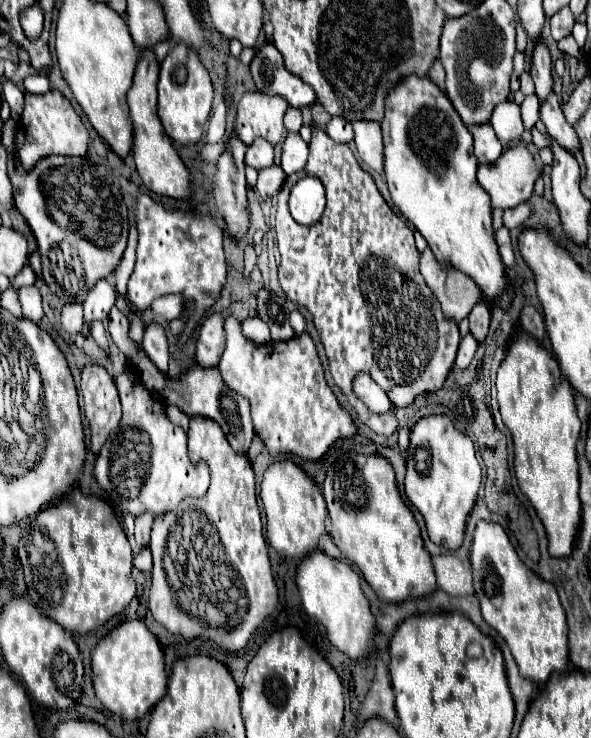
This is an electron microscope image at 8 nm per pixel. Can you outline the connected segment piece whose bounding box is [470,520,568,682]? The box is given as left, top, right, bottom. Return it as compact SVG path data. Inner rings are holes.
M478 522L470 550L474 590L482 604L482 616L508 644L524 678L546 682L552 672L568 668L566 614L554 584L534 574L518 556L510 536L500 524Z

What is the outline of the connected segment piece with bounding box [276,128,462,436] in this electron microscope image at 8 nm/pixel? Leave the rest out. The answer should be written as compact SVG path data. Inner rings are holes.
M312 128L312 140L308 144L308 150L310 154L308 154L306 168L302 172L286 176L284 186L278 192L276 244L282 258L280 268L278 268L280 286L294 304L298 304L300 308L306 308L312 314L314 326L326 348L332 378L336 386L342 390L342 394L348 398L348 402L354 406L354 410L358 412L358 418L362 420L362 424L366 424L376 434L390 436L398 428L396 418L390 412L386 414L370 412L354 396L352 386L348 382L352 382L358 372L368 372L374 378L374 382L388 394L390 402L396 408L410 406L418 394L440 390L448 372L454 368L458 344L462 340L458 332L458 322L446 318L442 310L438 308L436 296L426 286L418 270L420 252L416 250L412 230L406 226L402 218L394 214L394 210L388 206L388 202L380 194L374 178L366 170L362 170L360 164L356 162L352 150L346 144L338 144L332 138L328 138L326 132L320 128ZM306 176L316 176L324 184L324 190L326 190L324 216L312 226L296 224L296 220L292 218L288 210L292 186ZM382 366L402 366L402 382L406 384L398 384L398 380L390 376L390 368L382 368Z

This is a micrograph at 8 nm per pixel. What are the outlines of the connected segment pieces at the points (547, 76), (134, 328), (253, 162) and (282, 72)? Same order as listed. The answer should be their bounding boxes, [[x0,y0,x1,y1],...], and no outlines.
[[530,38,552,102],[128,312,144,343],[246,138,274,170],[250,42,316,108]]

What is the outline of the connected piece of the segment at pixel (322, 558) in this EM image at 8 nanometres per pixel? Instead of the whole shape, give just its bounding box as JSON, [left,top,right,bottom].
[296,550,374,658]

